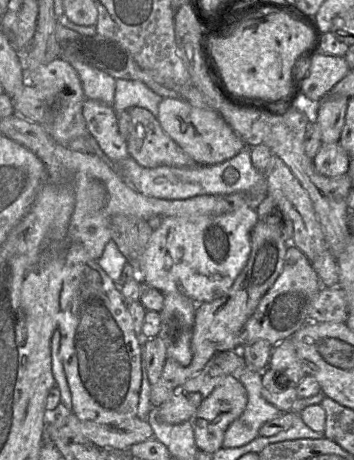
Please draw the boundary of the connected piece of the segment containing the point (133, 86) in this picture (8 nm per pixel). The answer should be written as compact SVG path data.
M116 79L113 102L116 113L127 111L132 107L141 107L150 111L157 118L158 105L162 99L141 81Z

